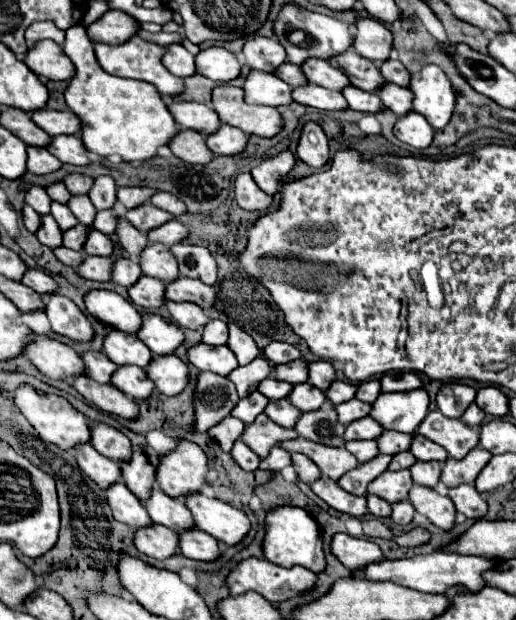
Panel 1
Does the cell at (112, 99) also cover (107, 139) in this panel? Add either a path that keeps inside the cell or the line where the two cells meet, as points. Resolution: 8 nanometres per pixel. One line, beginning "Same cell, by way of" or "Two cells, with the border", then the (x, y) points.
Same cell, by way of (112, 127)

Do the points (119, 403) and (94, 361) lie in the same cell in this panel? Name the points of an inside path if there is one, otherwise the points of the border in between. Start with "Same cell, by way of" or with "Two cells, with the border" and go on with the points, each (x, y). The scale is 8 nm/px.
Two cells, with the border (84, 373), (87, 376), (89, 376), (89, 378), (92, 378), (93, 380), (100, 382), (101, 384), (110, 383)

